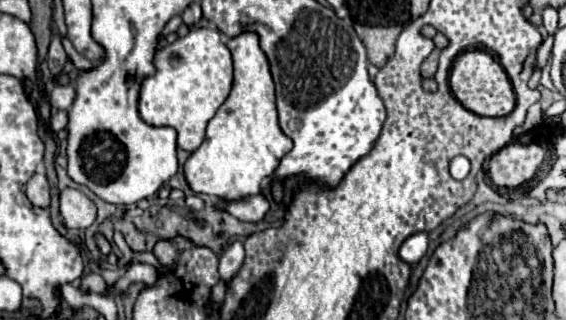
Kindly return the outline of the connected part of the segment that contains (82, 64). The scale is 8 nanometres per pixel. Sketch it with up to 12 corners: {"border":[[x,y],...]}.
{"border":[[63,36],[63,48],[69,60],[79,72],[93,70],[95,64],[83,58],[67,36]]}

